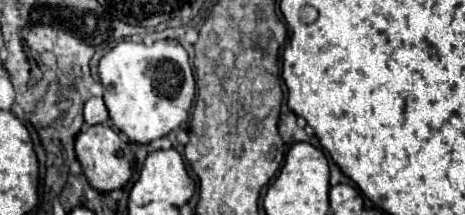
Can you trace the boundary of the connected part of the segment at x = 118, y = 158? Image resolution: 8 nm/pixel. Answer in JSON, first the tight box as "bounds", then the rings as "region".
{"bounds":[76,124,134,192],"region":[[[96,124],[82,130],[76,138],[76,156],[88,184],[98,192],[112,192],[116,188],[122,188],[132,176],[134,154],[128,142],[124,142],[108,124]]]}

